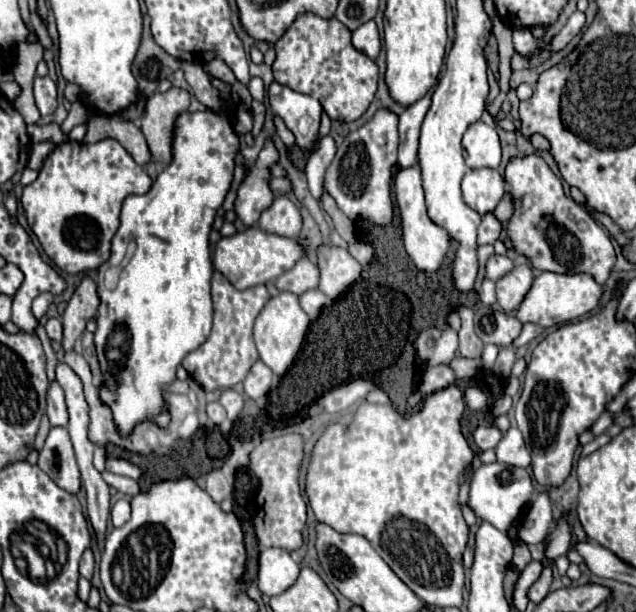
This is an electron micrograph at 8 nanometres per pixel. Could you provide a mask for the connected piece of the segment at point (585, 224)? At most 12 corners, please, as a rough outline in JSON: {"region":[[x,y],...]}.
{"region":[[543,156],[511,158],[507,236],[541,272],[615,266],[607,232]]}

